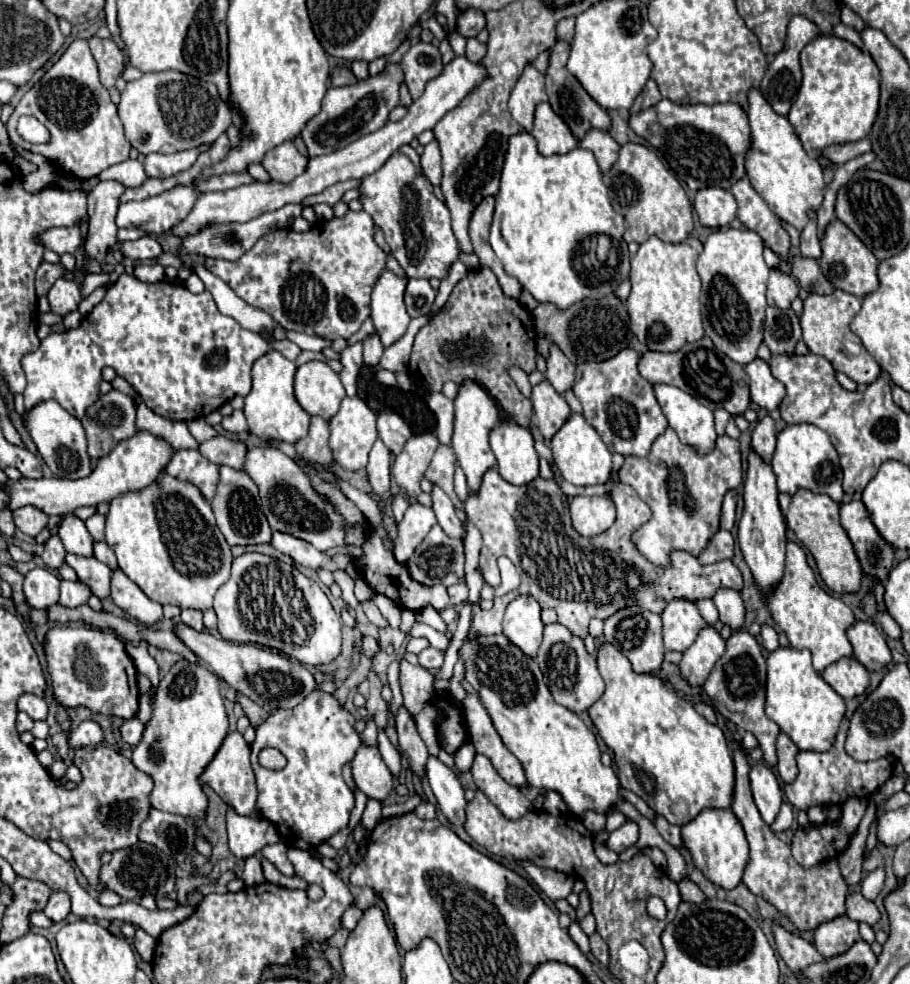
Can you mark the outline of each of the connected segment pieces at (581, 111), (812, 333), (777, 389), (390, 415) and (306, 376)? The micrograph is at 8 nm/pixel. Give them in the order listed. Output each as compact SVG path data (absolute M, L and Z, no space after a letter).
M560 40L560 42L556 42L550 48L550 66L548 66L548 72L546 72L546 92L548 92L548 100L550 100L552 110L568 124L568 128L572 130L572 134L580 140L592 128L598 128L598 130L606 132L610 128L610 116L608 116L606 110L602 110L588 96L588 92L582 88L582 84L566 70L568 54L570 54L570 44L568 42Z
M834 290L834 294L830 296L810 294L804 300L804 314L800 318L800 326L804 332L804 342L812 354L824 356L836 372L844 372L856 384L872 384L880 376L882 368L862 346L860 338L850 332L850 322L860 312L860 304L862 302L858 296L852 296L844 290Z
M756 358L744 370L750 376L752 402L756 402L760 408L764 408L768 412L776 410L780 406L780 402L784 400L786 390L784 390L784 384L770 374L770 366L764 360Z
M382 410L378 414L378 436L388 446L388 450L398 456L408 438L412 438L412 430L394 410Z
M306 362L296 370L294 396L310 414L330 420L346 396L338 374L324 362Z

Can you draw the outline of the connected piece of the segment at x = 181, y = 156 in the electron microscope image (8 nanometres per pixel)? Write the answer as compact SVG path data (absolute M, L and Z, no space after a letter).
M198 146L184 152L174 152L174 154L148 154L144 158L144 170L150 178L170 178L174 174L188 170L196 162L198 154L206 148L208 146Z

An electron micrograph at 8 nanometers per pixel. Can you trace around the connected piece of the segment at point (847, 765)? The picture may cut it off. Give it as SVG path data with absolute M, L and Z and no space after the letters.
M848 718L842 720L834 746L828 752L798 752L798 778L792 784L786 784L784 794L788 802L798 810L808 810L812 806L830 806L830 804L844 804L850 796L868 798L874 794L890 776L892 764L888 760L874 760L874 762L858 762L846 754L844 742L848 736Z

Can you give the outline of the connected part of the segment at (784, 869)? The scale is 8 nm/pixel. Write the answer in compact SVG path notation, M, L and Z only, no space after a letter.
M732 742L732 754L734 754L734 766L736 766L736 786L734 786L734 804L732 812L738 818L740 826L746 832L746 840L750 844L750 862L744 872L744 884L746 888L764 900L768 900L776 910L780 910L800 932L816 930L816 926L830 922L838 916L846 914L844 898L848 894L848 884L844 876L838 870L836 860L826 860L822 864L816 864L812 868L802 868L786 842L782 842L770 826L760 818L760 812L752 800L750 780L748 772L750 766L746 762L746 754L740 750L736 742Z

